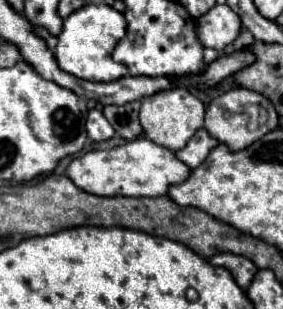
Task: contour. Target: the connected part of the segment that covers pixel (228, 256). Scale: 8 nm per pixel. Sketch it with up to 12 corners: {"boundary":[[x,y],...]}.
{"boundary":[[217,253],[211,263],[225,267],[241,289],[259,271],[253,261],[235,253]]}

